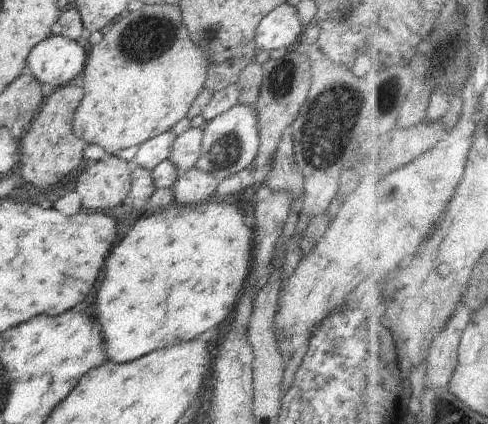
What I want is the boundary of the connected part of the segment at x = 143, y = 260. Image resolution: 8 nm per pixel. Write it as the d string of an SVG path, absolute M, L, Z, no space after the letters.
M213 199L203 202L197 206L181 206L173 205L156 211L155 214L139 219L127 231L127 235L113 247L113 251L109 252L103 269L105 270L104 277L101 278L101 283L97 287L97 313L101 324L99 329L103 331L103 339L105 339L105 353L109 357L109 361L116 364L125 364L130 361L135 361L152 351L163 349L167 345L175 345L179 341L191 341L201 333L206 333L211 327L217 327L225 321L229 315L235 313L239 295L243 293L245 281L251 273L253 267L253 245L252 245L252 229L249 229L243 221L243 213L237 210L237 205L231 201L230 203L215 201Z

